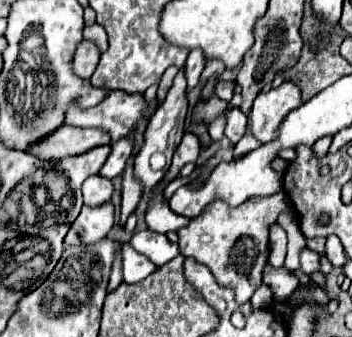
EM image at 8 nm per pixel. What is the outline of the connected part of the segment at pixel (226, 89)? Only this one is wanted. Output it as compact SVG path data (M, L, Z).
M225 80L225 82L217 82L217 86L215 86L215 92L217 92L217 96L221 96L223 100L231 100L233 98L233 90L235 90L235 86L237 86L237 82L235 80Z

